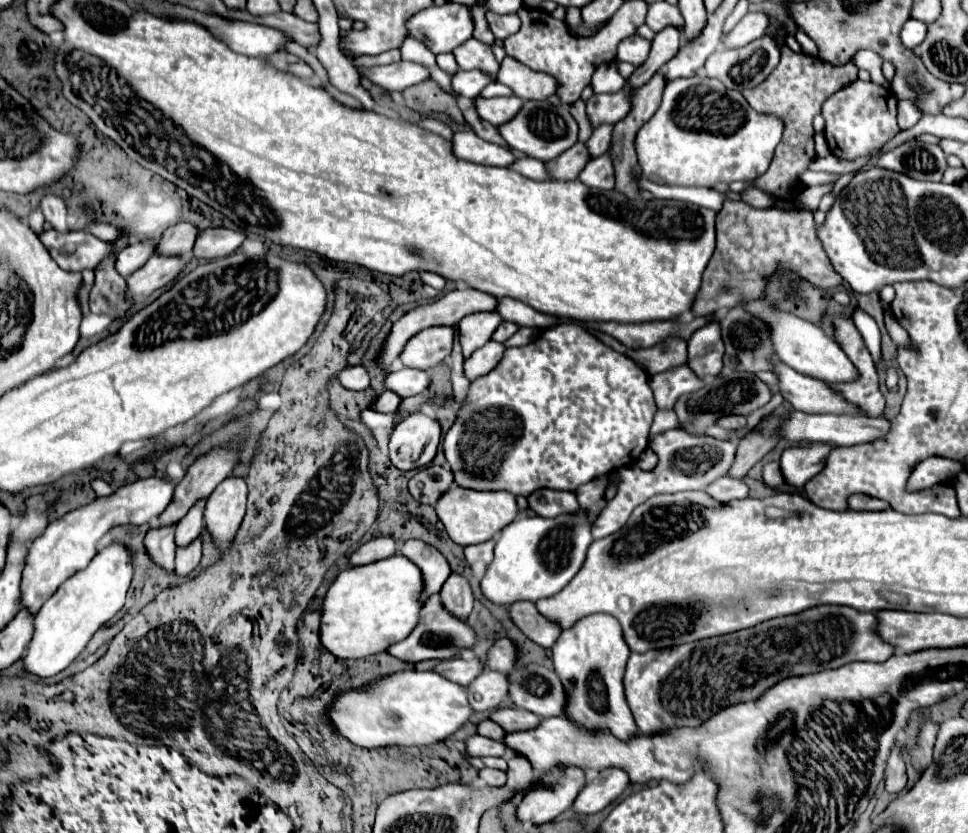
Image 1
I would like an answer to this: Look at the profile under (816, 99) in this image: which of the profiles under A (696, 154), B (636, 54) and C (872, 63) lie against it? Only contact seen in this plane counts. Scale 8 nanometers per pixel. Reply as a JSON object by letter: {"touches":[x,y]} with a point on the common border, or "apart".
{"A":{"touches":[782,129]},"B":"apart","C":{"touches":[855,63]}}

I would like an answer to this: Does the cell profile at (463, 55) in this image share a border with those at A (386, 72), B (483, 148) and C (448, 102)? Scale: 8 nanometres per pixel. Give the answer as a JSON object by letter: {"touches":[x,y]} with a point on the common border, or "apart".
{"A":"apart","B":"apart","C":"apart"}

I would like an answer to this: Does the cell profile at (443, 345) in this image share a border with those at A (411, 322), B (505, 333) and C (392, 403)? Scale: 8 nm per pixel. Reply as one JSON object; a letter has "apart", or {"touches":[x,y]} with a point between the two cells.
{"A":{"touches":[418,332]},"B":"apart","C":"apart"}

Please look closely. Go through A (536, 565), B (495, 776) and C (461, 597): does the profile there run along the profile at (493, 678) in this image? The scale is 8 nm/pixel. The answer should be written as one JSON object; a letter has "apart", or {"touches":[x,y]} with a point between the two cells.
{"A":"apart","B":"apart","C":"apart"}

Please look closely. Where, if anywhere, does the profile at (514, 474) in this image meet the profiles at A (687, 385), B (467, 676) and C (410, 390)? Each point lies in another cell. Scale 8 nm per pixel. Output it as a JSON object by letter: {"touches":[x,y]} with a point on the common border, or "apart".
{"A":{"touches":[652,392]},"B":"apart","C":"apart"}

